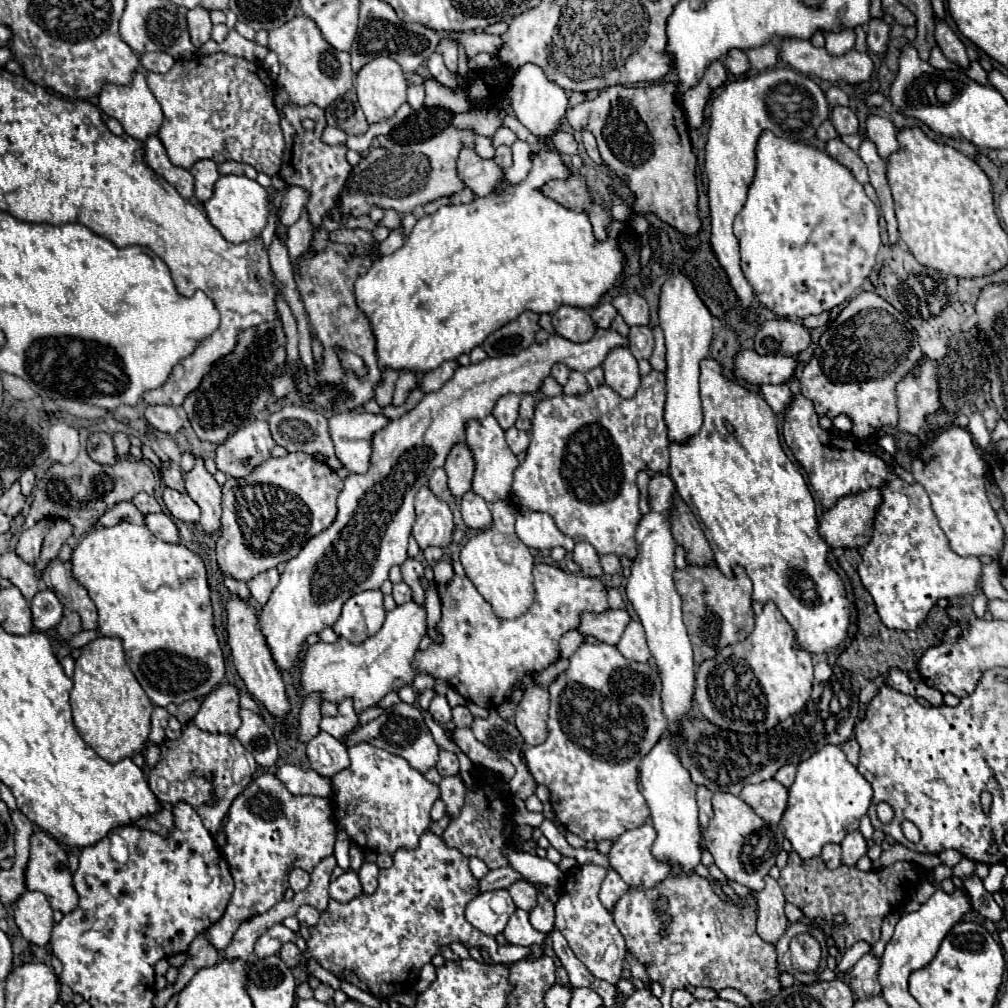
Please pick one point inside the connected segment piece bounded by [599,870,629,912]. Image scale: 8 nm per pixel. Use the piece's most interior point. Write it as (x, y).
(612, 889)

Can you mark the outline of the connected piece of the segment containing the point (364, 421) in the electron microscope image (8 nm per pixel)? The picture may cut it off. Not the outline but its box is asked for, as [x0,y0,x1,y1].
[329,410,389,472]

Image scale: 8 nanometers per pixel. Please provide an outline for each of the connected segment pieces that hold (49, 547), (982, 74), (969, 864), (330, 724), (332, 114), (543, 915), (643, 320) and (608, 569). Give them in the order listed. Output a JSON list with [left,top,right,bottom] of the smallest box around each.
[[35,520,73,572],[963,61,988,85],[953,858,975,880],[319,698,357,738],[325,90,369,134],[529,894,555,934],[613,294,649,326],[601,554,623,574]]

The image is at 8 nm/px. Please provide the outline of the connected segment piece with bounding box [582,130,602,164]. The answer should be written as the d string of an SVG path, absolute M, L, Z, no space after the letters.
M588 130L582 132L582 142L588 156L596 163L601 164L602 159L599 154L598 145L595 137Z

